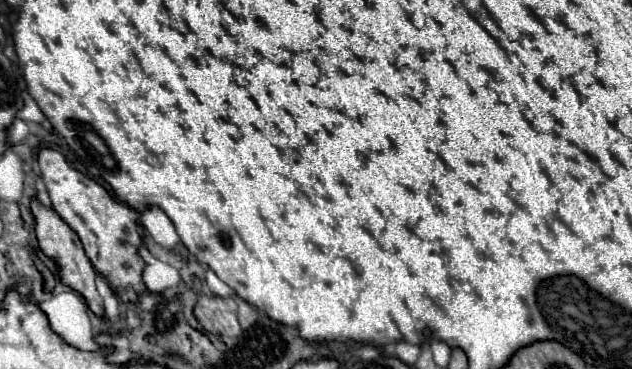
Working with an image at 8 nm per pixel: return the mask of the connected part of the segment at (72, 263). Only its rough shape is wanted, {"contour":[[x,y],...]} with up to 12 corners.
{"contour":[[31,197],[39,247],[95,315],[103,299],[77,233]]}

